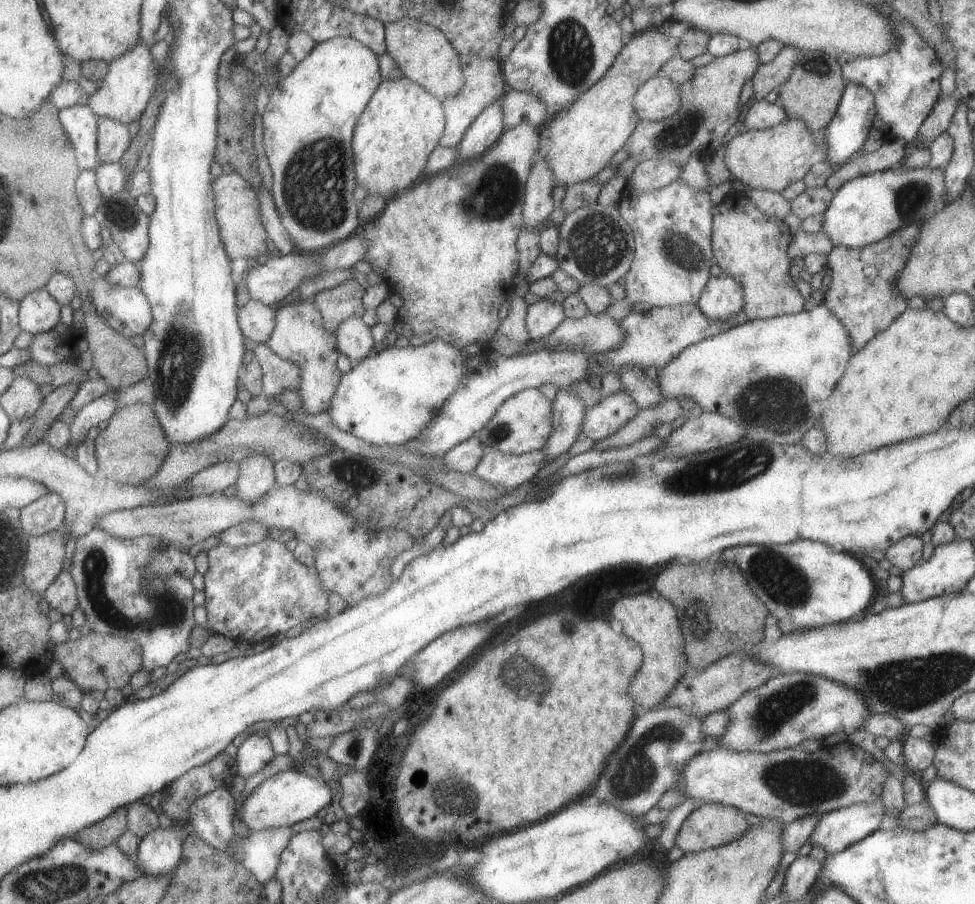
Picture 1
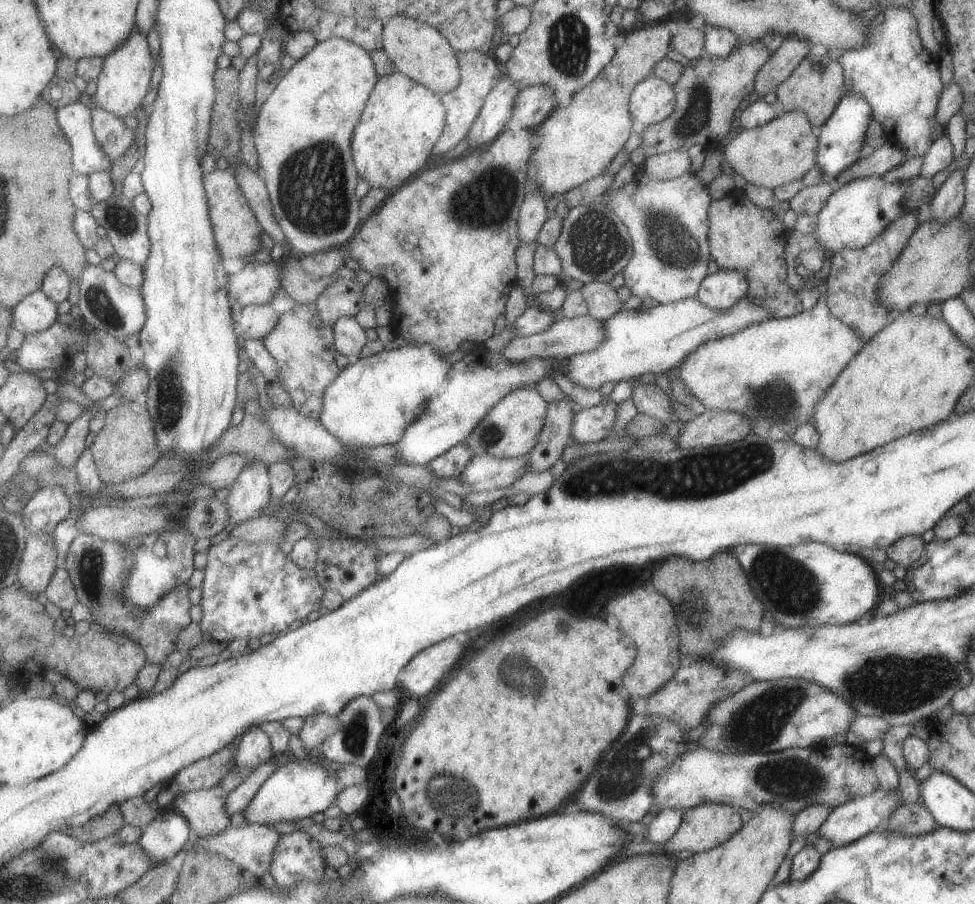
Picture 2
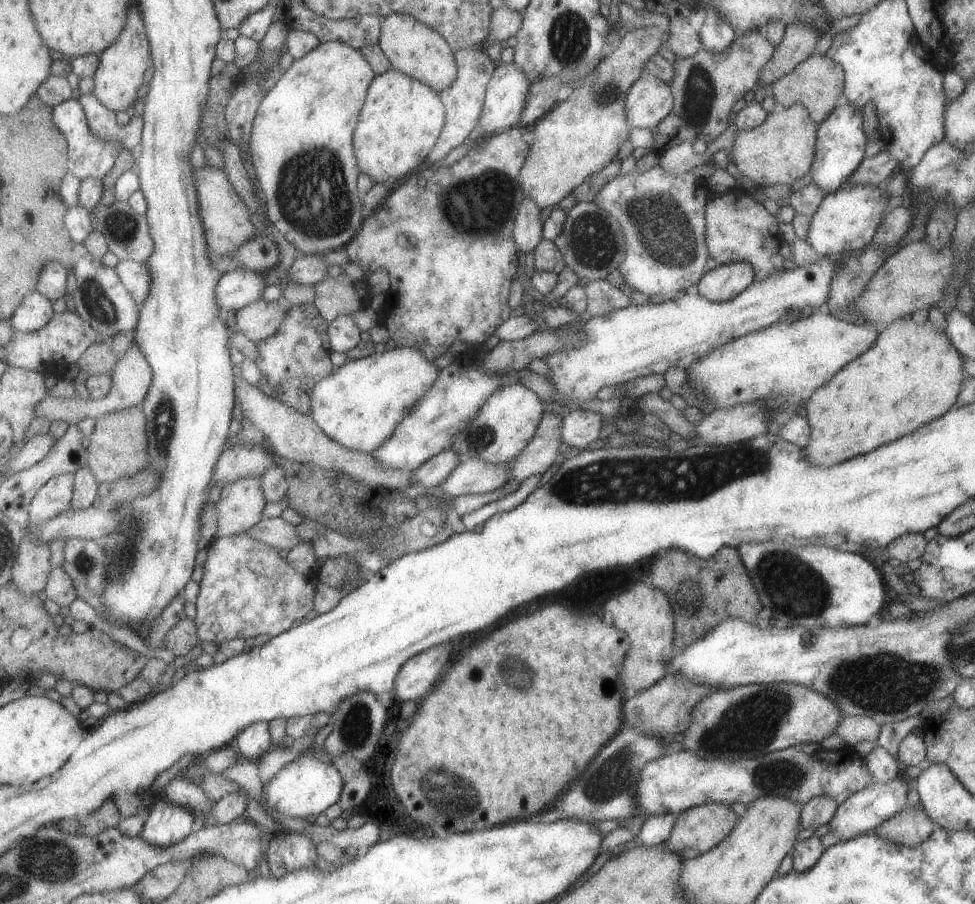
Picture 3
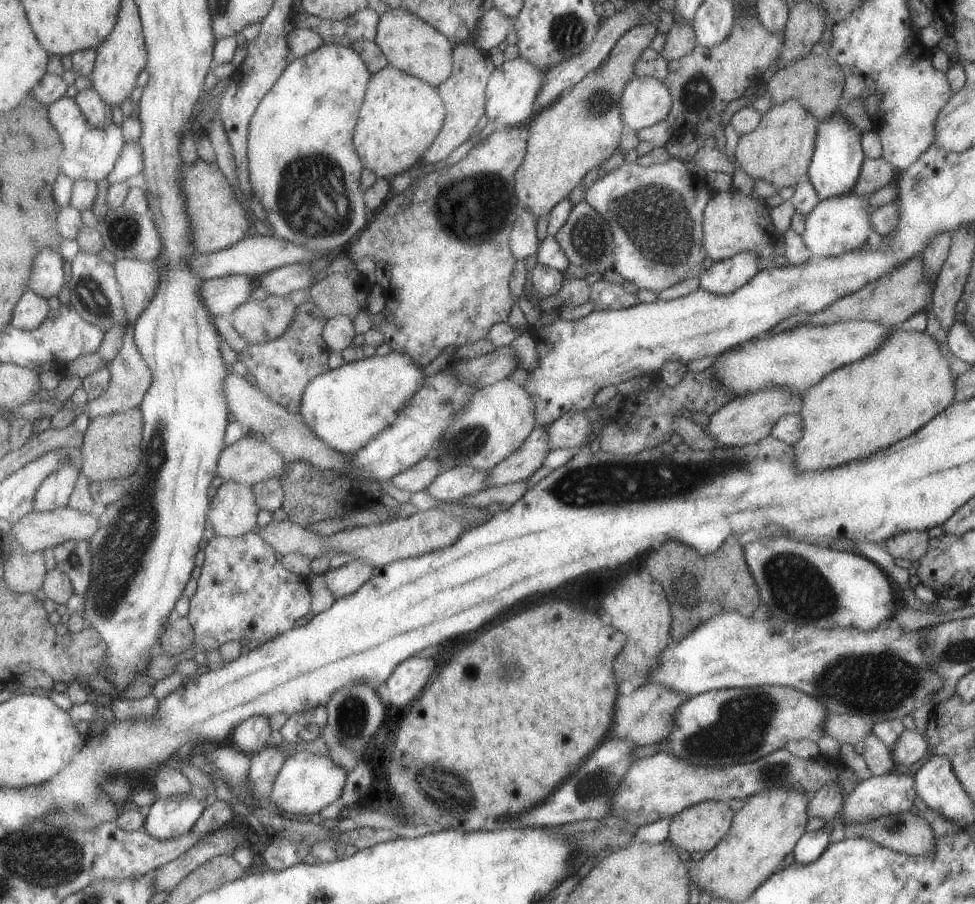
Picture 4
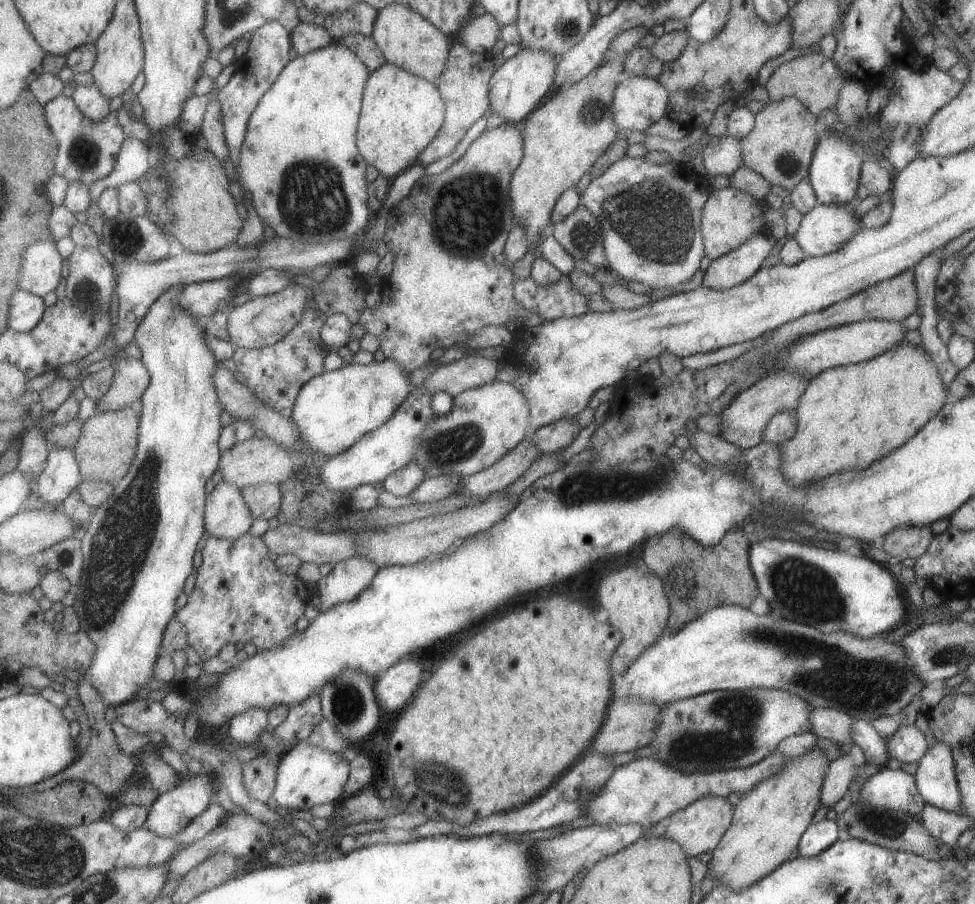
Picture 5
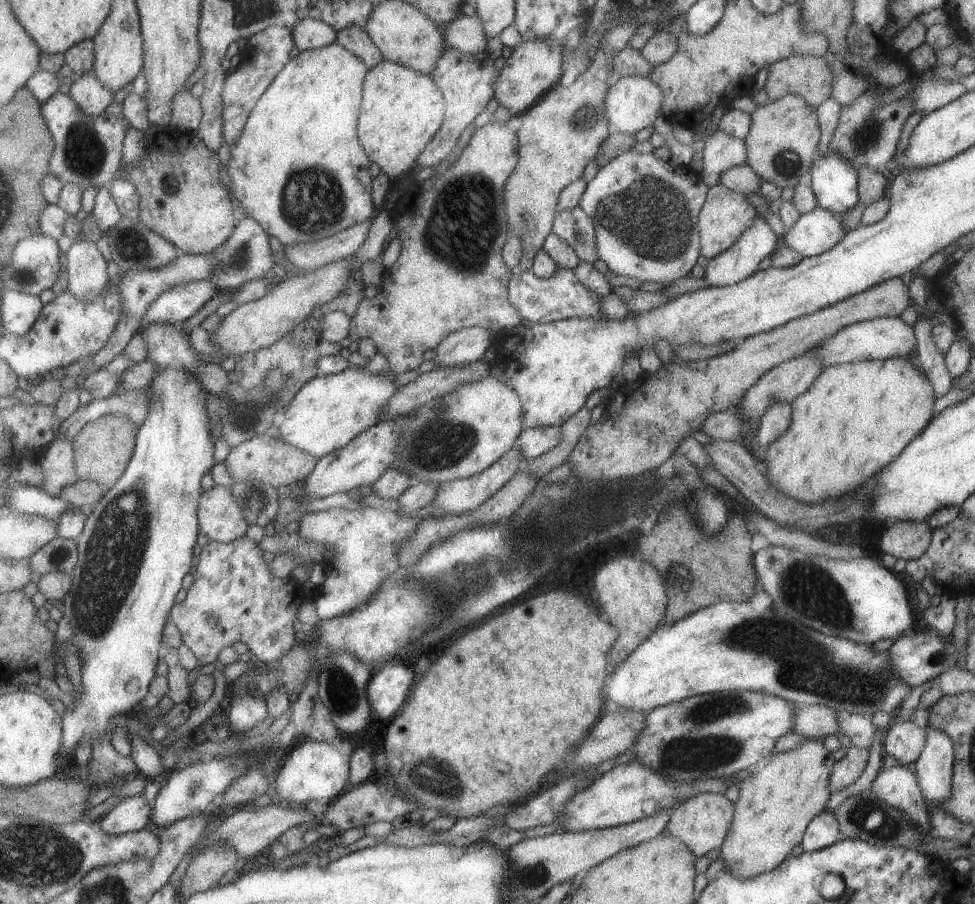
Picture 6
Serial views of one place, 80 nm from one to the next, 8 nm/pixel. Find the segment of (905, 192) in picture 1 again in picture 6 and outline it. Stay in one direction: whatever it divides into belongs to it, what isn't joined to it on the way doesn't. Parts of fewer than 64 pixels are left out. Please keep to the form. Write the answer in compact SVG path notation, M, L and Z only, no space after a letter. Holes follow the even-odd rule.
M817 206L811 212L801 214L797 222L786 229L782 244L801 258L829 251L847 232L843 230L840 218Z

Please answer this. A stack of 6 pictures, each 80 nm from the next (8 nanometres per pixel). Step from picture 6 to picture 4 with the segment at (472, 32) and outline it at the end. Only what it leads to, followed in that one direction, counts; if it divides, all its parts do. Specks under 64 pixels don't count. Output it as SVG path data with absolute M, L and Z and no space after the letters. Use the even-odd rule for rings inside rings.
M492 7L482 14L470 42L487 52L491 47L501 44L507 32L511 30L513 30L513 19L508 19L500 13L500 10Z

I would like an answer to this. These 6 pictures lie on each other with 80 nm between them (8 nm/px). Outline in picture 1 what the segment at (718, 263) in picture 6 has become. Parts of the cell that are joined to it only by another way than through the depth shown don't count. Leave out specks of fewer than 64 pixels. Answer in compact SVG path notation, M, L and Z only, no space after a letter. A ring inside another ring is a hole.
M733 276L710 277L696 306L711 320L733 318L743 309L743 288Z

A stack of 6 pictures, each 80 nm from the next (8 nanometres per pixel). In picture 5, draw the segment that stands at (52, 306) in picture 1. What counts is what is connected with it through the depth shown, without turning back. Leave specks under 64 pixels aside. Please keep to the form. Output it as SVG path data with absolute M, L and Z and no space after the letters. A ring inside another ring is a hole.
M13 289L13 294L9 296L9 308L7 308L7 328L13 332L23 333L32 330L41 319L44 306L41 297Z

